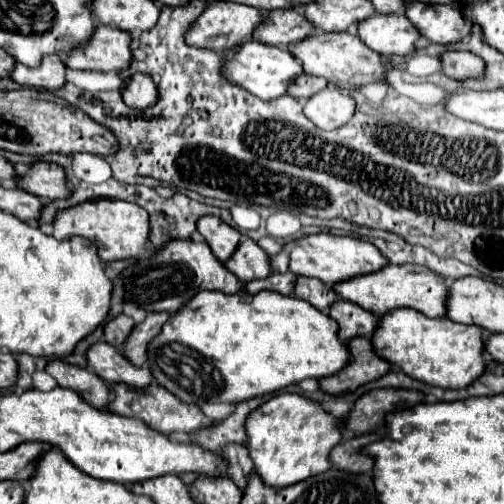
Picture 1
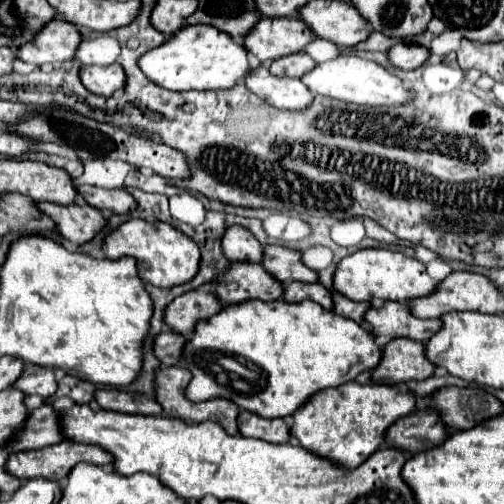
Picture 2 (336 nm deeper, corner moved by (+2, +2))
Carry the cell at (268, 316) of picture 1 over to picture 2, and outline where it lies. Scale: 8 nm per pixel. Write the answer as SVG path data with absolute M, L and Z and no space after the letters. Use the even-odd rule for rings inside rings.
M283 299L277 301L243 301L239 305L229 305L221 309L217 315L199 321L195 325L193 337L183 347L183 361L187 363L193 379L185 387L187 397L221 397L229 399L245 411L257 413L267 419L287 417L299 405L305 403L309 395L321 391L325 387L339 387L347 381L353 381L357 373L373 369L381 359L381 347L375 345L373 335L367 333L359 323L345 319L333 311L321 309L321 305L313 301L287 303ZM229 357L239 365L249 369L245 377L229 371Z

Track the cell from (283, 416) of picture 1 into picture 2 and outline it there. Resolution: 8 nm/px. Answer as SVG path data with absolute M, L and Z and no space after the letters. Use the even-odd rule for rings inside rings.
M349 381L341 387L329 387L313 393L301 409L293 413L291 437L295 437L309 453L337 463L343 469L355 469L383 443L385 429L413 409L415 397L411 393L399 393L397 387L389 385L359 385Z

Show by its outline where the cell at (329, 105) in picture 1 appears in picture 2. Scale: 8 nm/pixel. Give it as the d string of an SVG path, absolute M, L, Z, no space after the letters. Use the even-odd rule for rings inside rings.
M263 65L253 69L253 73L245 79L245 85L271 107L283 111L307 111L315 97L309 89L305 89L301 79L273 77Z

